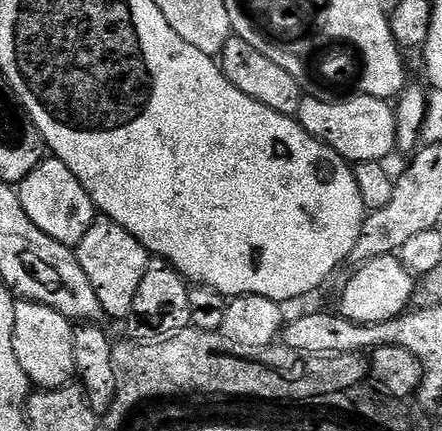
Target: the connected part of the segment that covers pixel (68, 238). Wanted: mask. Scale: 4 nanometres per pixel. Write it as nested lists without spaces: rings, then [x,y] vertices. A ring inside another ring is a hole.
[[[46,159],[23,179],[17,189],[19,199],[23,203],[23,211],[27,211],[27,219],[39,227],[46,235],[51,235],[59,243],[70,247],[76,247],[79,239],[87,235],[87,227],[91,227],[95,216],[95,206],[93,200],[89,198],[89,193],[71,175],[71,171],[64,163],[56,159]]]

